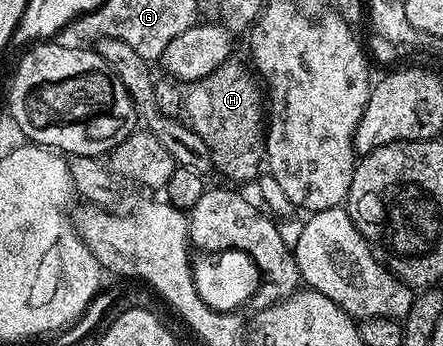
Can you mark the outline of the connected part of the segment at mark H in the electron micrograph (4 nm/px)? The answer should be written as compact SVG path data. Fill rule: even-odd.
M238 59L223 62L211 75L198 81L188 82L183 89L183 117L190 129L196 131L199 139L207 143L210 154L221 160L221 169L235 181L249 181L263 169L265 156L265 131L267 128L267 109L263 104L263 89L254 70Z

